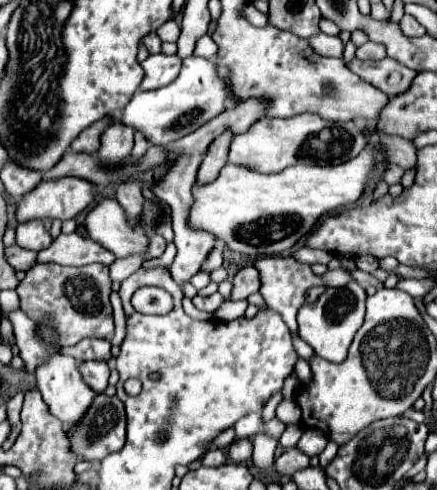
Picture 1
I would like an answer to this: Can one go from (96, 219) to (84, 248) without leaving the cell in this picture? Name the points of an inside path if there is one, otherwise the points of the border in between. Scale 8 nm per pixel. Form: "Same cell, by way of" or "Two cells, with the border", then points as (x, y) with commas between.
Two cells, with the border (87, 237), (89, 237), (93, 242), (100, 243), (100, 245), (104, 246), (107, 250), (110, 250), (110, 253), (113, 253), (116, 256), (116, 258)

